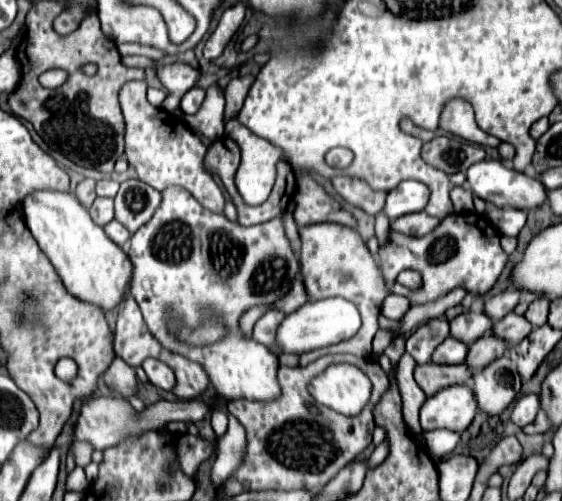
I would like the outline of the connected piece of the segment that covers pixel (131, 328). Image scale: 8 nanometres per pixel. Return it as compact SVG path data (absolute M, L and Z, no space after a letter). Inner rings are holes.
M128 298L122 304L122 310L118 312L114 352L126 364L130 364L134 368L138 368L148 356L164 360L172 368L190 368L188 364L192 362L192 360L186 360L184 356L168 352L166 348L160 346L160 342L150 334L150 330L142 322L140 308L138 308L136 300L132 300L132 298Z

